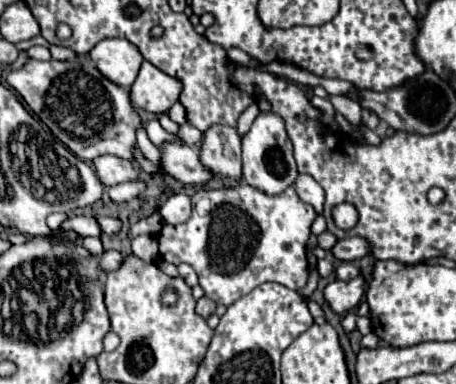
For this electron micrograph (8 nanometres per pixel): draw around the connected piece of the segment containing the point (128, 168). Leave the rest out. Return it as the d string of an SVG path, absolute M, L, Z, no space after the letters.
M105 154L105 156L95 158L93 162L95 162L97 176L105 186L115 186L115 184L131 182L131 180L139 178L139 170L135 168L133 160L125 160L125 158Z

